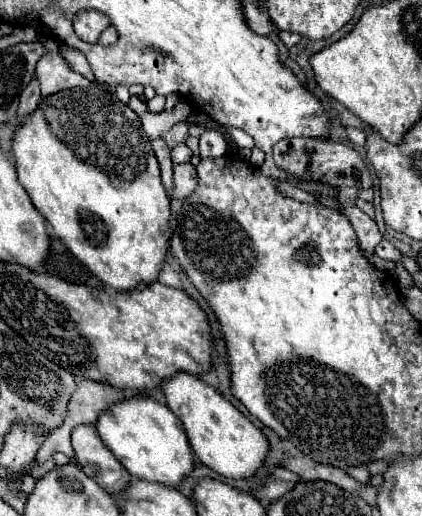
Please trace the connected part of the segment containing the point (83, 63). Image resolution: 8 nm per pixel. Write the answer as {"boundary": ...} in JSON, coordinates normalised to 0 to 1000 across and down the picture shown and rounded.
{"boundary":[[[145,87],[145,91],[140,91],[140,103],[154,110],[154,118],[164,122],[168,134],[178,134],[182,141],[192,141],[192,145],[206,149],[211,157],[220,157],[216,130],[211,130],[211,122],[206,122],[206,114],[201,114],[201,107],[197,107],[192,99],[182,99],[182,95],[173,95],[173,91],[159,91],[159,87]]]}

